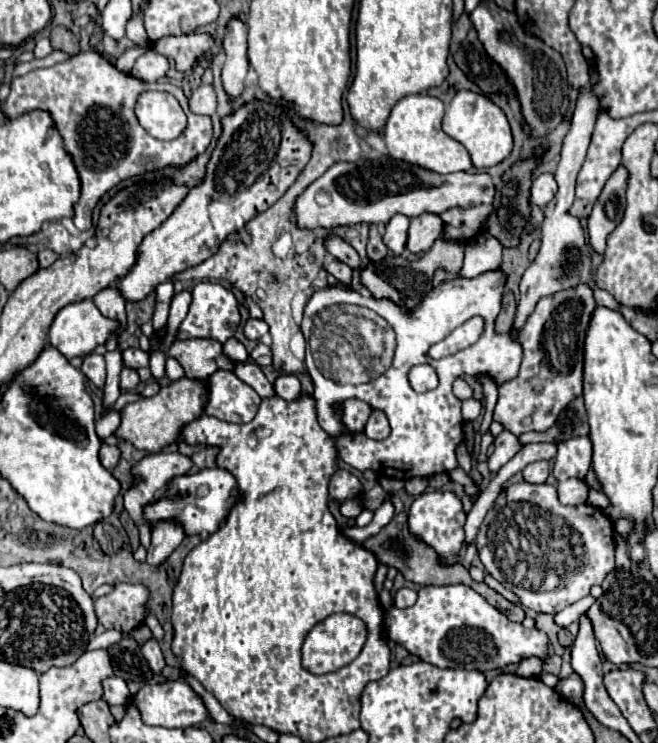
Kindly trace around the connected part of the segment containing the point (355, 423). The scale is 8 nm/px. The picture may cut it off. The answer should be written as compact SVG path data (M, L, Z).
M356 398L346 400L344 402L344 424L346 424L346 428L350 432L362 432L370 412L372 412L372 408L366 402L356 400Z

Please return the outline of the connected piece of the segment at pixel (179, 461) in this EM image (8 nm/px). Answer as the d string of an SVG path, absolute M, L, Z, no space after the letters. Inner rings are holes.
M160 452L144 456L132 468L138 480L136 486L124 494L124 506L132 520L138 520L136 526L140 530L140 542L144 544L144 548L148 548L150 544L150 528L148 522L142 518L142 504L156 500L166 490L166 484L172 478L188 474L192 466L194 462L190 456L184 456L180 452Z

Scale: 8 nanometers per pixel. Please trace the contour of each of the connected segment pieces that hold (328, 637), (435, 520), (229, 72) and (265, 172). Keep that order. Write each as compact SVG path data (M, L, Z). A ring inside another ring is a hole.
M332 614L316 624L302 646L302 664L312 674L336 671L353 661L361 652L366 641L366 624L350 614Z
M424 492L420 494L408 512L408 528L414 536L430 544L442 562L454 564L458 562L458 550L464 544L464 522L466 522L466 512L462 510L462 502L454 492Z
M232 18L226 24L226 30L224 30L226 62L222 68L222 84L224 84L228 98L232 98L232 100L240 98L244 84L246 84L246 74L248 74L246 34L248 34L246 24L240 22L238 18Z
M252 100L226 116L204 182L192 188L172 216L142 240L134 266L116 282L122 298L126 298L126 302L140 302L158 284L216 254L230 234L244 228L284 196L308 164L310 152L310 140L290 124L282 106Z

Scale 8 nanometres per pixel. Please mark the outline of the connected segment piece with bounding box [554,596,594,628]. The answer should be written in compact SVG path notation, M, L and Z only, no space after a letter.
M586 596L586 598L582 598L580 602L575 602L574 604L566 607L566 609L558 612L554 616L554 621L561 628L567 628L571 623L576 622L580 618L580 614L584 612L584 610L588 610L590 606L592 606L592 596Z

